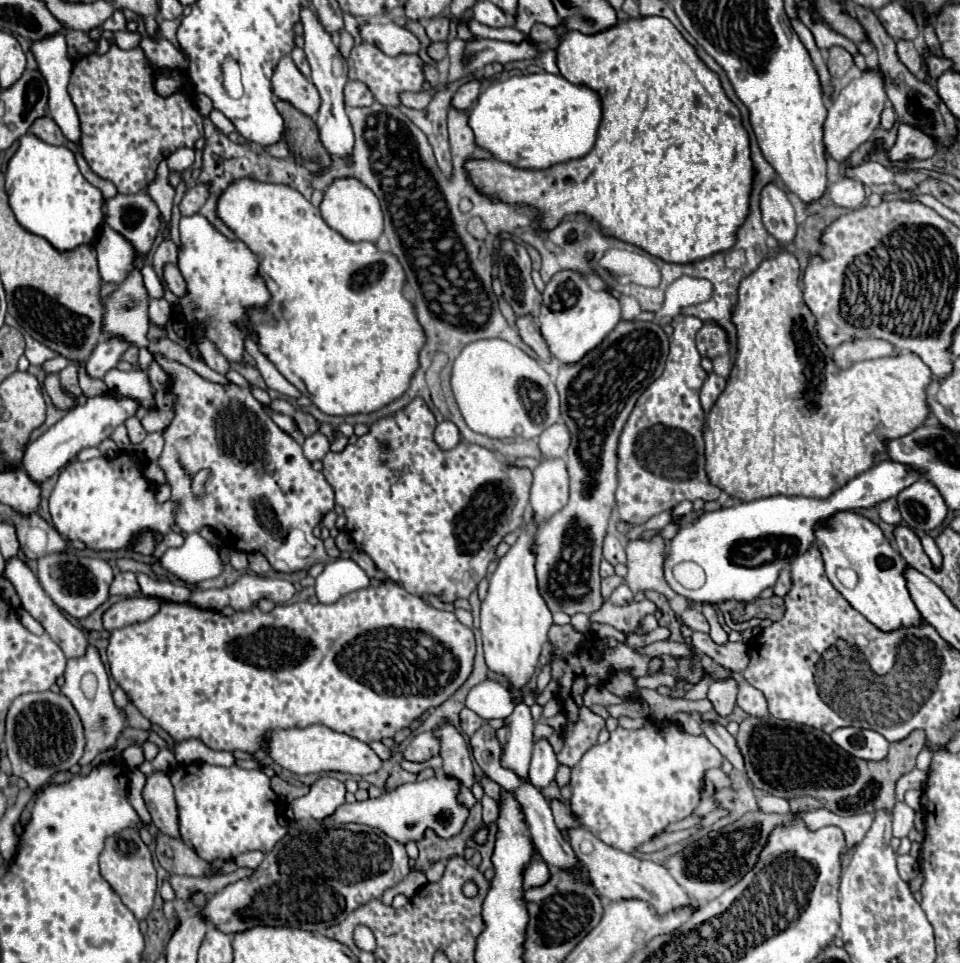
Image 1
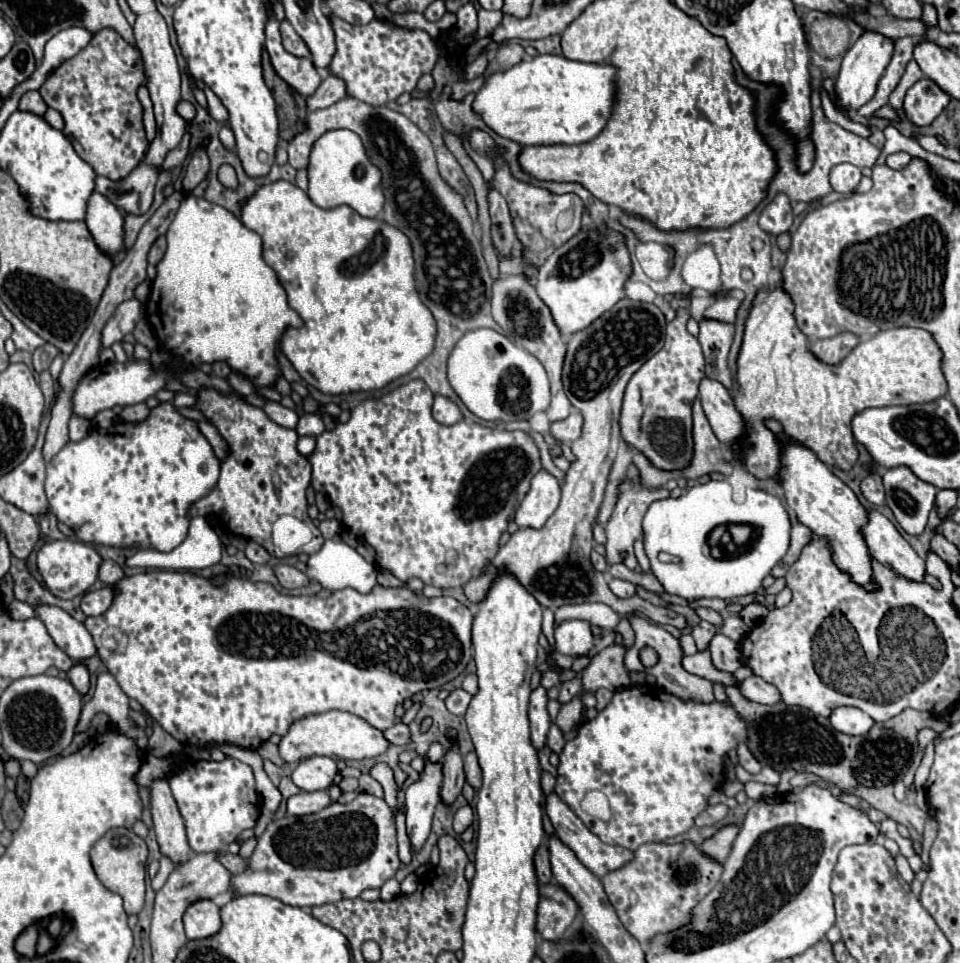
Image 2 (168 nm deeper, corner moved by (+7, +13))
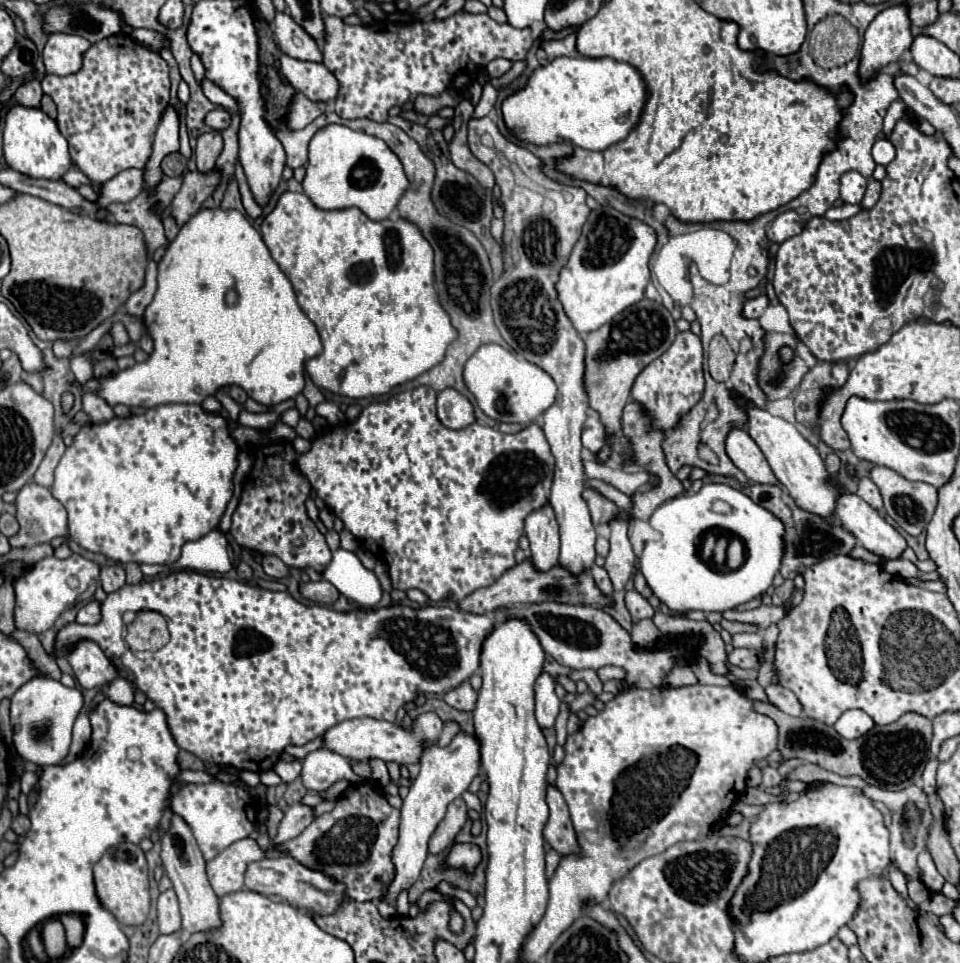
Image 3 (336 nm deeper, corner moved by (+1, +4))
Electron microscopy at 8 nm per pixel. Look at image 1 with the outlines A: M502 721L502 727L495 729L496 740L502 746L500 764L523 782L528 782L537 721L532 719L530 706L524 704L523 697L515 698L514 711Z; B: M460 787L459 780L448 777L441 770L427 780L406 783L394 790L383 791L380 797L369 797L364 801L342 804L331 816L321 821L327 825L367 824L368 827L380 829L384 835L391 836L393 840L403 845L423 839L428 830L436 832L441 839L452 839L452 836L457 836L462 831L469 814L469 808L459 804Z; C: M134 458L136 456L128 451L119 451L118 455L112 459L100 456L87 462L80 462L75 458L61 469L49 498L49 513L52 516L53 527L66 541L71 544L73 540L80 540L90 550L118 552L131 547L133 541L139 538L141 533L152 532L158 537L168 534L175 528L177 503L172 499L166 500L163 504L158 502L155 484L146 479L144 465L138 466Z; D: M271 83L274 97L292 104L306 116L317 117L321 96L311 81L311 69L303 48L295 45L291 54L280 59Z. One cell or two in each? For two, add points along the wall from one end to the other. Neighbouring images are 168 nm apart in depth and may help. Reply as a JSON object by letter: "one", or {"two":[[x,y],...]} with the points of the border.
{"A":"one","B":"one","C":"one","D":{"two":[[289,55],[293,63],[310,79]]}}

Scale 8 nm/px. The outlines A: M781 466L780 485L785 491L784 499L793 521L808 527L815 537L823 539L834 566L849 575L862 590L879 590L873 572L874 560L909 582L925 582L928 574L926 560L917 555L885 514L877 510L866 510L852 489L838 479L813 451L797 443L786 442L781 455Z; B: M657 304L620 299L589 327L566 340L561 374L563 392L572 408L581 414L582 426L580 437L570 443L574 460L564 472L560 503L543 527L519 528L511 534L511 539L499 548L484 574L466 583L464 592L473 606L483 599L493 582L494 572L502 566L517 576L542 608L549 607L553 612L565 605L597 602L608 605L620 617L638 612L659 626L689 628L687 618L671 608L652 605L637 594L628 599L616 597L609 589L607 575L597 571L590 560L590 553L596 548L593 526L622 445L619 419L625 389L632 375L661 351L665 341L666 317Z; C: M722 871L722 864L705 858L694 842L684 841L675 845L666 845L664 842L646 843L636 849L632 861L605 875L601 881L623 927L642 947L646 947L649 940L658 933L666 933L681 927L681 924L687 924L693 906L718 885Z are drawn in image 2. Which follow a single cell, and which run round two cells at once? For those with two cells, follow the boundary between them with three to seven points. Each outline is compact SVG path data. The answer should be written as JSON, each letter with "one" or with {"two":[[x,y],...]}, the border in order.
{"A":{"two":[[868,510],[868,520],[861,528],[861,532],[868,548],[867,550],[874,559]]},"B":"one","C":"one"}

